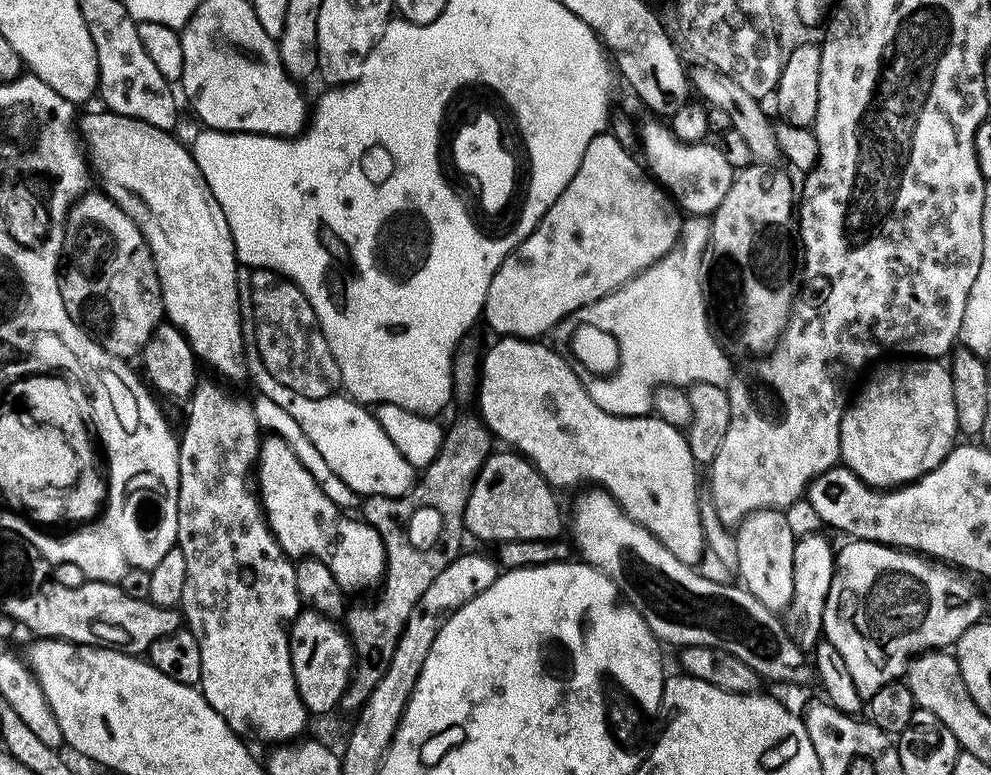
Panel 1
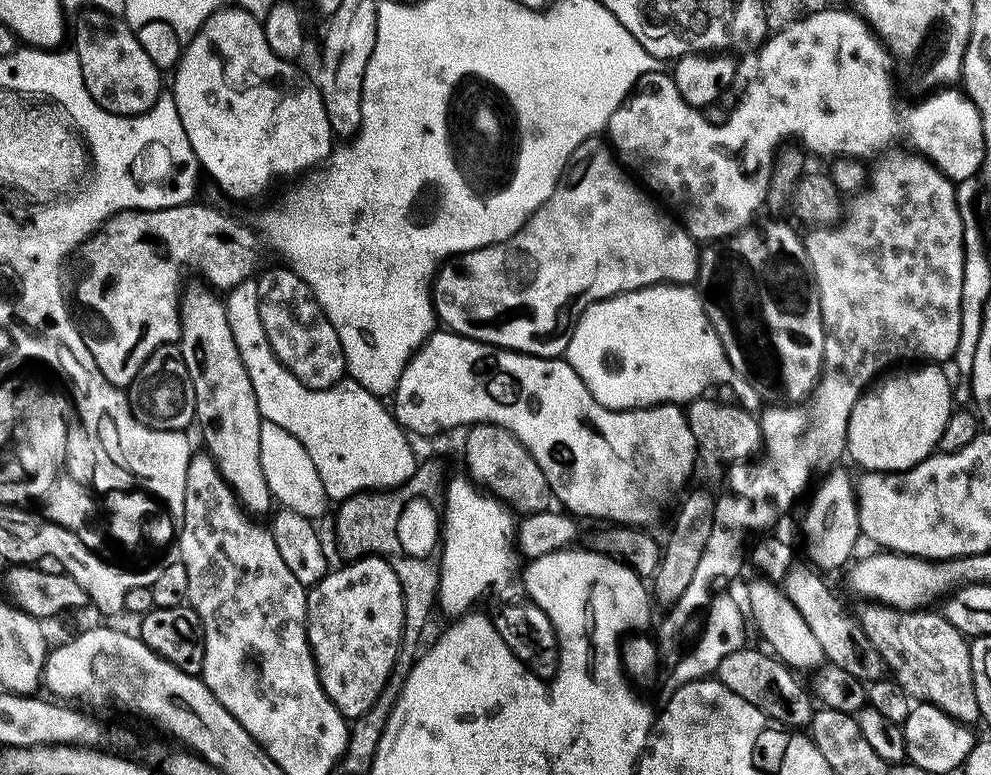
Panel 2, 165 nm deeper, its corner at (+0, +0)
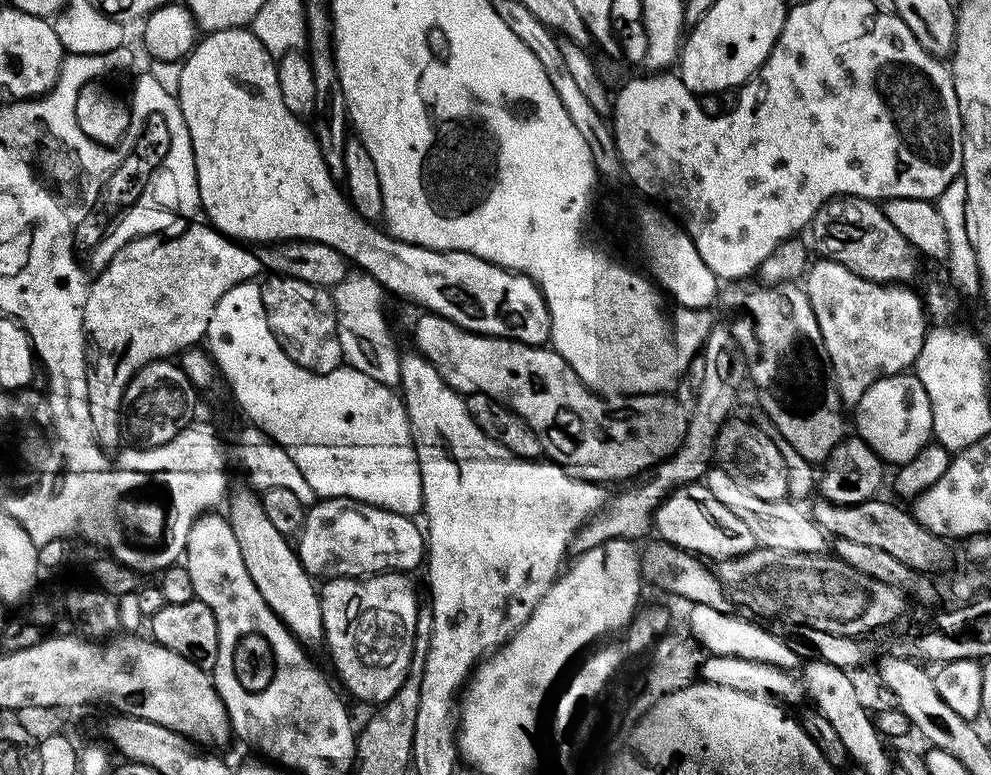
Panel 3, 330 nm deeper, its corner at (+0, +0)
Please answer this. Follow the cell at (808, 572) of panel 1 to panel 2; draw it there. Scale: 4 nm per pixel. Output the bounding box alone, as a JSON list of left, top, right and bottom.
[802,466,862,569]

